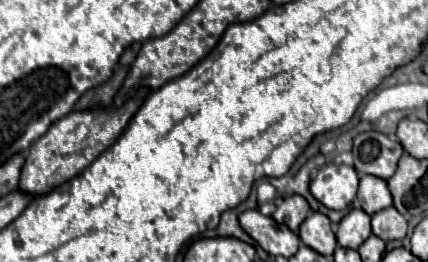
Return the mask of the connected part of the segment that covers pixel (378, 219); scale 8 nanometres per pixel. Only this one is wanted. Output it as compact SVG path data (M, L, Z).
M389 206L371 216L373 234L383 240L401 240L407 234L407 220L397 212L395 206Z

